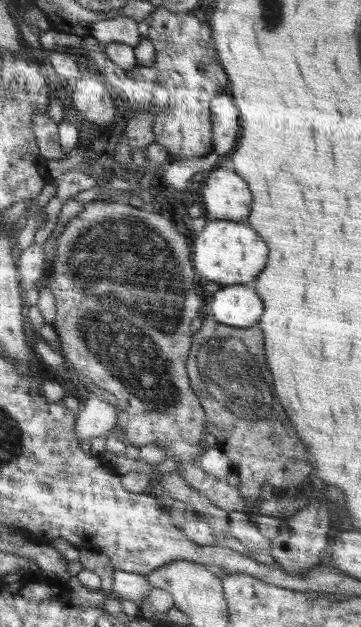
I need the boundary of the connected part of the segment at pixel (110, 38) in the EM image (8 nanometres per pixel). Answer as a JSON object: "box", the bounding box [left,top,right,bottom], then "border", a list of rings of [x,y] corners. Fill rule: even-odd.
{"box":[91,17,142,46],"border":[[[129,17],[103,18],[91,24],[91,35],[104,46],[120,42],[127,46],[137,46],[142,40],[138,31],[138,22]]]}

